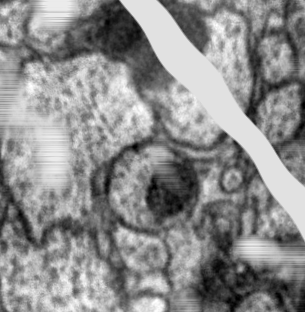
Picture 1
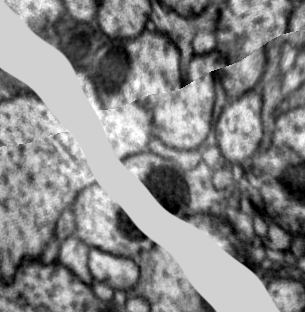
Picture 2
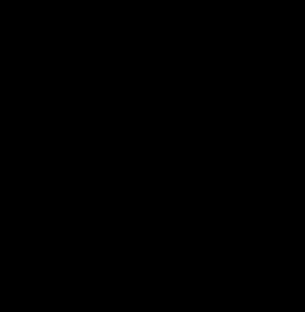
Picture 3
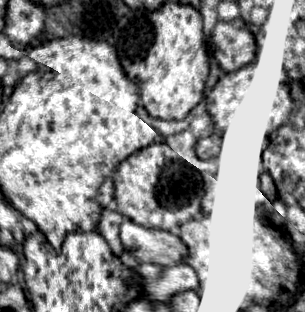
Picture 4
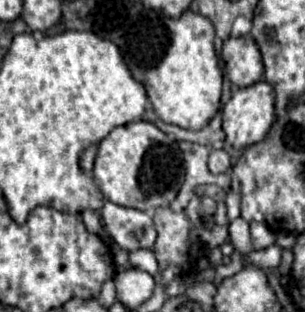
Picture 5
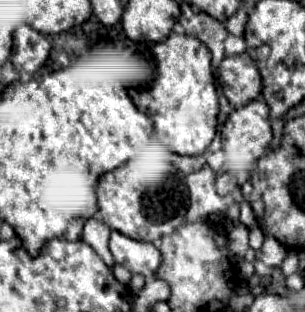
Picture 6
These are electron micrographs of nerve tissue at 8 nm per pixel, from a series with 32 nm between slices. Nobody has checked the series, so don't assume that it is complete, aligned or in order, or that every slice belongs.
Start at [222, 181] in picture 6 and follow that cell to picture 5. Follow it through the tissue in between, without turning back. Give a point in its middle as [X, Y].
[220, 161]

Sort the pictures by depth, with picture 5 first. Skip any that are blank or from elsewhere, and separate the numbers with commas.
5, 1, 4, 6, 2

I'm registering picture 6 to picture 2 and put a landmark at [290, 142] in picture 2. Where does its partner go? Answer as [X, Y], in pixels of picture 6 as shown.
[299, 145]

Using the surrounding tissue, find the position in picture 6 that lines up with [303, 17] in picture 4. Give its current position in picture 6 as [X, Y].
[290, 52]

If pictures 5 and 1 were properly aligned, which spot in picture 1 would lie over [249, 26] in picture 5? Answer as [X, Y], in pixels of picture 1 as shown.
[282, 22]

